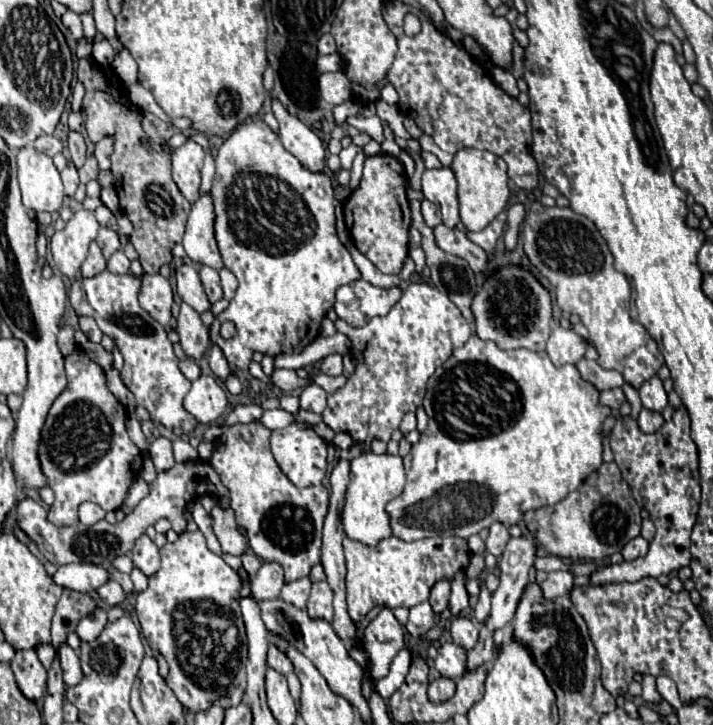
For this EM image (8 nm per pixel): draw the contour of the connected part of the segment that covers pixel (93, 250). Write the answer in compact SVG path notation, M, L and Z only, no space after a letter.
M91 242L91 248L89 248L89 256L85 258L85 262L81 264L81 274L85 276L85 278L89 278L89 276L95 276L95 274L99 274L99 272L103 272L105 270L105 256L101 254L101 248L97 246L97 242Z

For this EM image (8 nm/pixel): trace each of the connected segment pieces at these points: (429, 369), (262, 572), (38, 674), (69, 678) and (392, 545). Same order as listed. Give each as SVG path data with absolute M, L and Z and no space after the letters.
M413 282L383 318L373 318L361 328L353 328L345 320L337 320L335 326L351 340L355 374L343 388L327 396L323 422L335 434L347 432L363 452L371 452L373 440L389 442L405 412L421 408L429 376L445 364L453 348L463 346L471 336L471 326L459 308L427 282Z
M263 562L253 578L251 594L255 600L273 600L279 598L283 584L283 568L273 562Z
M33 648L29 650L19 650L15 658L11 660L11 668L15 674L15 680L21 688L21 692L31 698L39 700L45 694L45 680L47 680L47 670L39 662L37 654Z
M61 644L59 662L61 662L65 684L67 686L75 686L81 680L83 672L81 672L81 666L79 666L79 656L75 654L75 650L69 644Z
M389 536L373 548L351 538L343 538L343 548L347 560L347 606L353 622L361 622L375 606L417 606L429 598L429 590L437 580L451 580L457 570L465 568L471 554L467 540L457 536L433 536L415 542Z

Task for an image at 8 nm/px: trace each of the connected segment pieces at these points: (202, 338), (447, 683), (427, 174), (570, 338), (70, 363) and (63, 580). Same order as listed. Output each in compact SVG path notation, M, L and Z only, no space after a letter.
M181 304L181 312L177 316L177 334L179 334L179 344L183 352L193 360L199 362L209 346L209 330L203 326L199 314L189 306Z
M437 678L435 682L429 684L429 700L439 704L439 702L447 702L449 698L453 698L455 694L455 682L449 678Z
M433 168L423 172L423 196L439 204L443 214L443 224L455 226L459 222L459 204L457 204L457 180L451 168Z
M555 328L547 342L547 354L555 366L577 364L585 354L587 342L575 332L565 328Z
M81 348L73 350L69 356L65 356L65 370L67 370L67 388L57 396L53 402L47 422L41 432L41 446L39 446L39 460L41 468L47 476L49 488L55 492L55 502L49 508L49 522L55 526L71 526L77 524L77 508L83 502L95 502L103 510L119 510L123 502L127 500L127 490L131 482L139 476L141 472L141 452L139 448L131 442L125 420L127 420L127 408L111 394L107 388L105 372L103 368L93 362Z
M65 564L59 566L57 572L53 574L53 582L57 586L77 592L97 590L107 580L109 580L109 572L103 566L95 566L95 564Z

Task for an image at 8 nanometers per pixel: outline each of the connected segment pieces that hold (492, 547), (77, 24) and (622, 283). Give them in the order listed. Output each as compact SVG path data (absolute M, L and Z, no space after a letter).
M495 522L495 524L489 528L489 538L487 538L487 542L485 542L487 552L493 554L495 558L499 558L499 556L503 554L503 550L505 550L505 544L507 544L507 542L509 542L509 530L507 530L503 524Z
M67 10L67 12L61 16L61 22L63 22L63 26L71 32L71 36L73 36L75 40L79 40L79 38L83 36L83 26L81 26L81 18L79 18L79 14Z
M535 200L523 224L523 250L533 266L553 282L561 310L579 314L603 368L621 372L633 388L657 374L663 364L661 350L653 336L645 332L645 326L629 316L629 282L623 272L613 268L609 246L589 218L575 214L571 208L547 208Z

